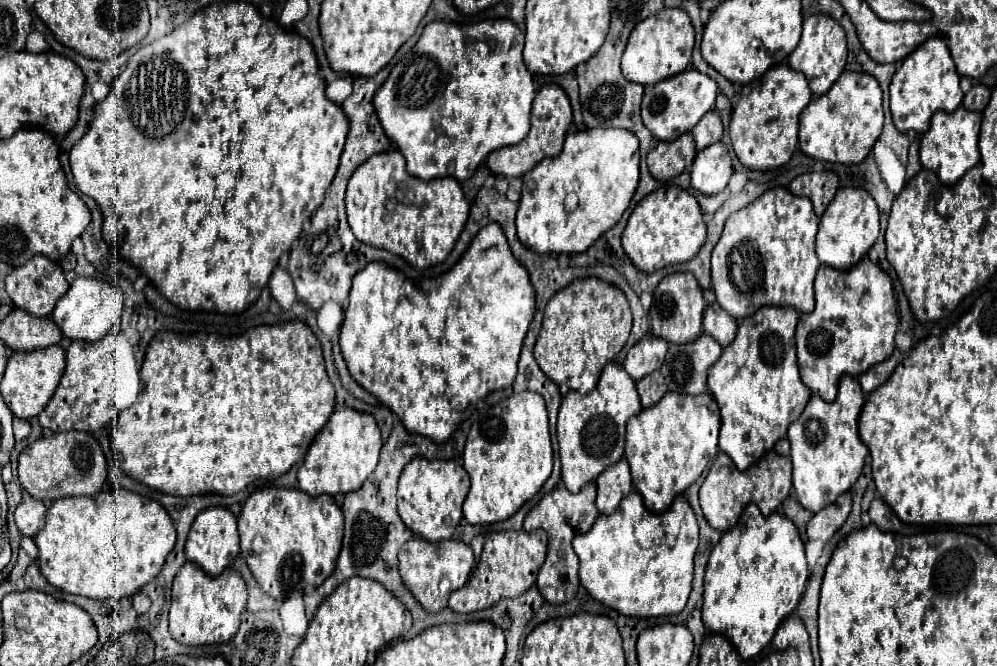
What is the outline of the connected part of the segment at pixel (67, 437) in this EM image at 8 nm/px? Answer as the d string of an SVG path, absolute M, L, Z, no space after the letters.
M67 431L57 435L43 435L35 443L27 445L19 455L19 481L23 489L37 501L55 501L61 497L75 497L75 495L95 495L101 491L103 483L107 481L107 465L103 451L93 435L85 435L83 431Z

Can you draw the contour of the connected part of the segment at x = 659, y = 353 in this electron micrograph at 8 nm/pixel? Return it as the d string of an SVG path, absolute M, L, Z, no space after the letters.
M649 335L649 337L637 341L629 349L623 367L635 381L639 381L645 375L653 373L655 369L659 369L665 361L665 355L667 355L667 341L661 337Z

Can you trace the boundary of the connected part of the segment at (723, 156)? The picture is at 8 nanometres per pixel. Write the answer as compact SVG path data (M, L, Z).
M719 141L701 149L691 167L691 185L703 195L717 195L723 191L733 175L727 147Z

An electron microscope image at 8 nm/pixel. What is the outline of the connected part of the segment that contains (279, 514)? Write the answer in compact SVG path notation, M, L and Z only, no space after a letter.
M263 487L251 493L237 519L241 535L241 557L251 569L261 589L273 599L287 599L293 591L303 591L307 585L319 587L335 569L343 539L343 513L331 495L311 497L299 489Z

